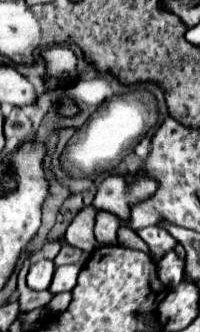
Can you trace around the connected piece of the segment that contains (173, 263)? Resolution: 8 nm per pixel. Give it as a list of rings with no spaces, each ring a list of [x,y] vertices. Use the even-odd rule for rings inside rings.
[[[168,251],[157,264],[158,278],[168,287],[176,287],[184,279],[184,259]]]

